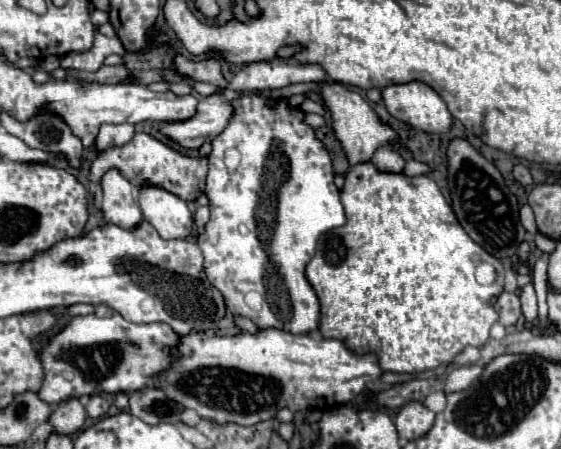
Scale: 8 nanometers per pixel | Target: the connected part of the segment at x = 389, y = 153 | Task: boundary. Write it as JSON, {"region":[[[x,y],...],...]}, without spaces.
{"region":[[[382,146],[382,150],[376,150],[374,156],[372,156],[372,164],[378,168],[378,170],[386,170],[386,172],[402,172],[404,166],[406,166],[406,160],[404,156],[390,148],[390,146]]]}

